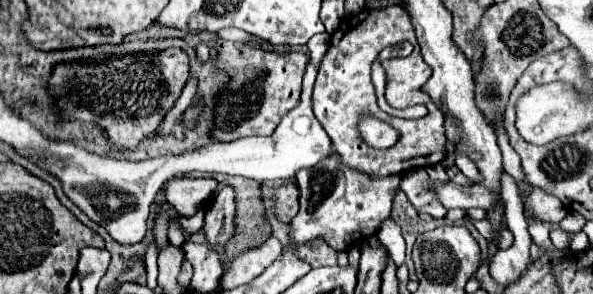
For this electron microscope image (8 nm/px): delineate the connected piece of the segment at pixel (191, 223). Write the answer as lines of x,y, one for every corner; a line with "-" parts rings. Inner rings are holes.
197,212
195,216
191,216
191,218
181,218
181,224
183,224
183,228
185,230
189,230
191,234
193,232
199,232
201,230
201,226
203,226
203,212

